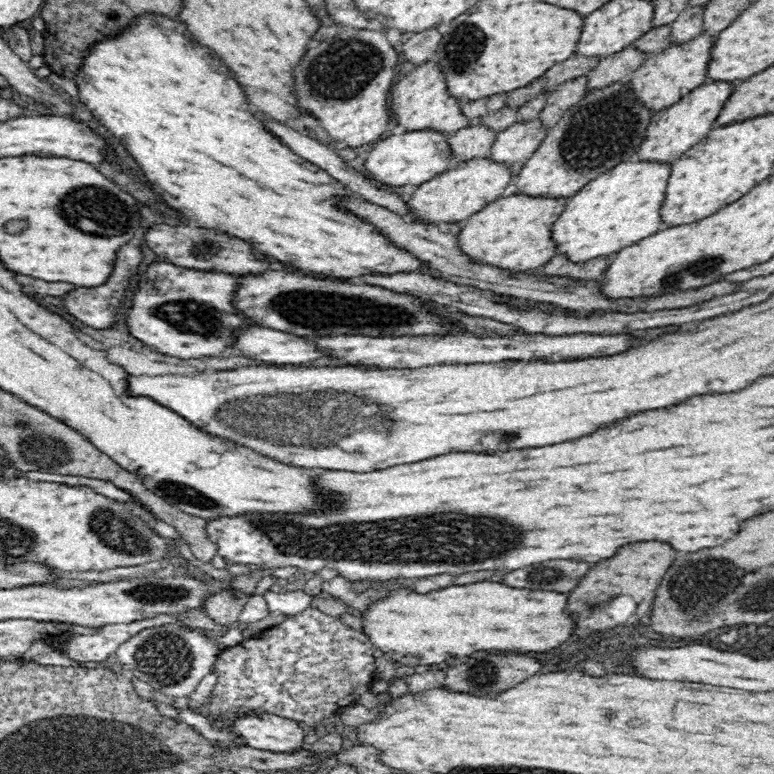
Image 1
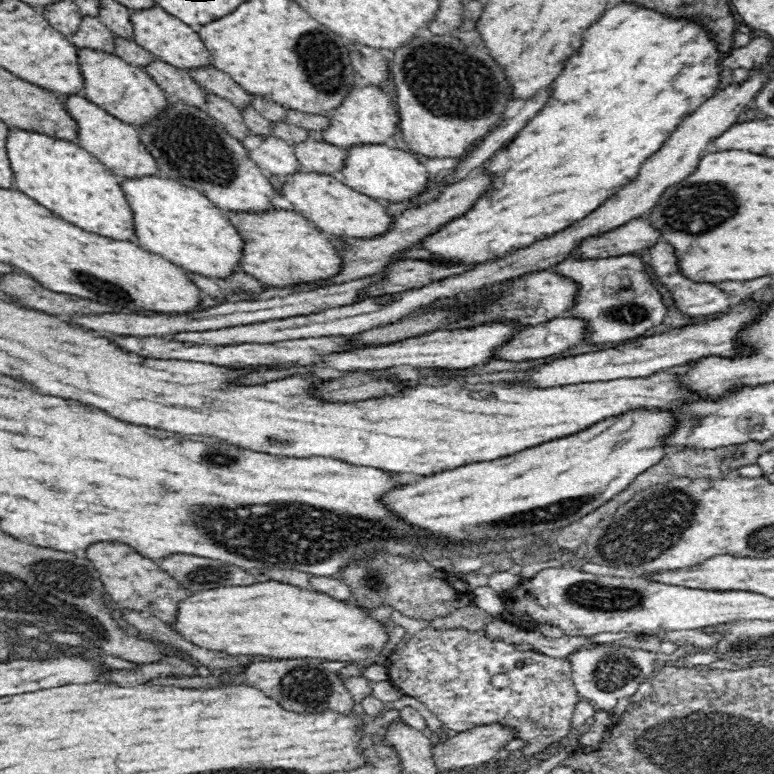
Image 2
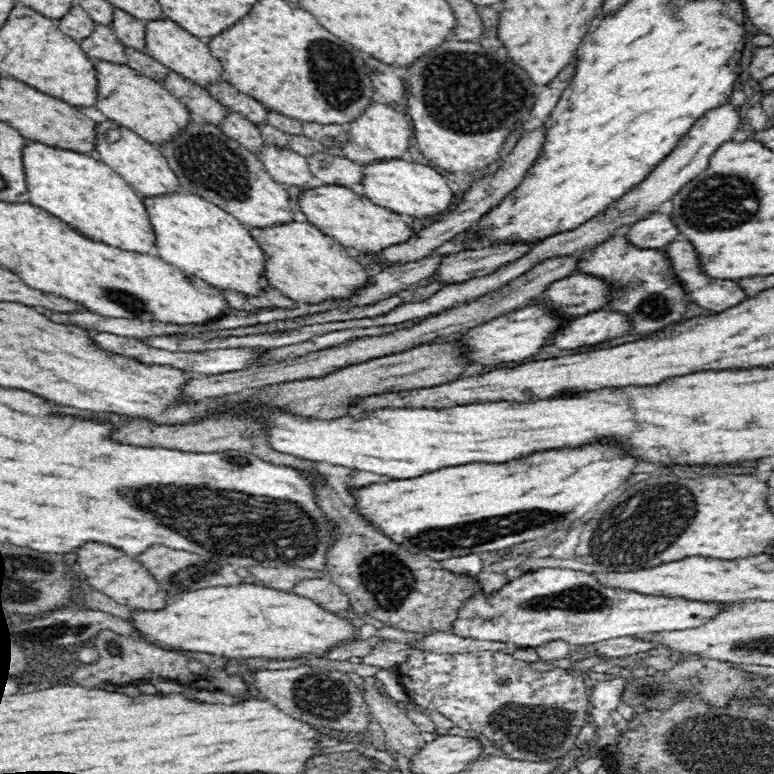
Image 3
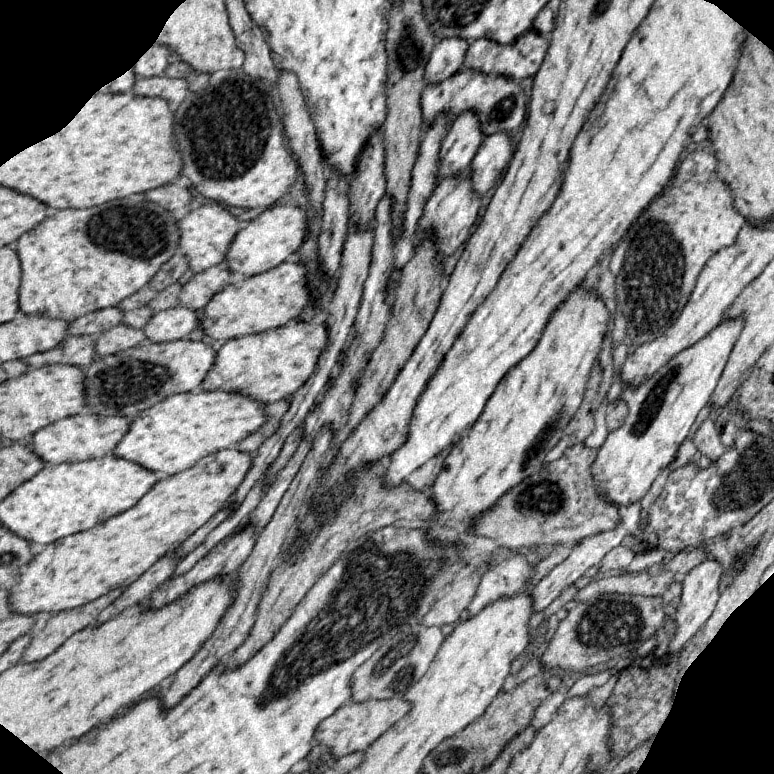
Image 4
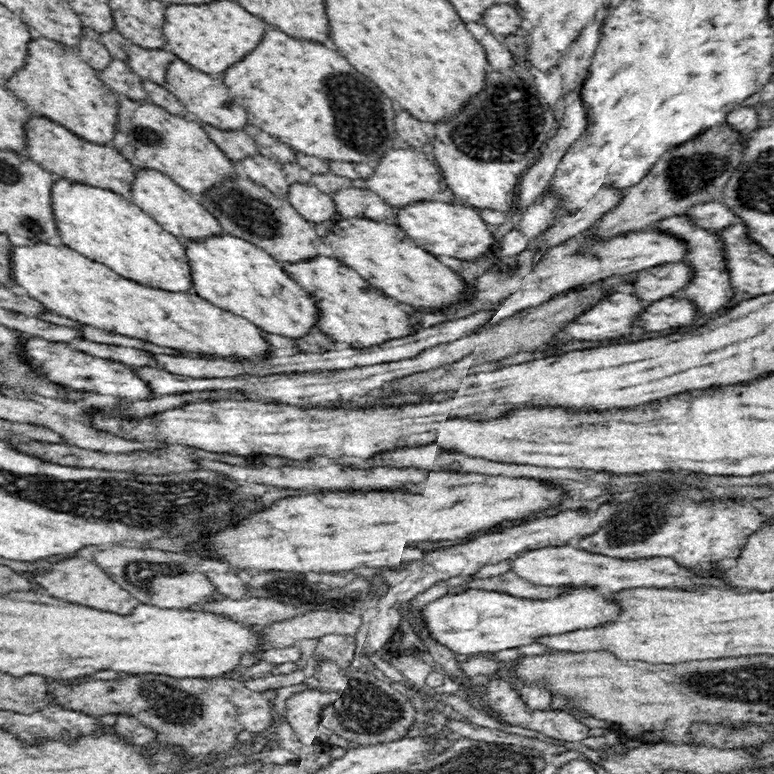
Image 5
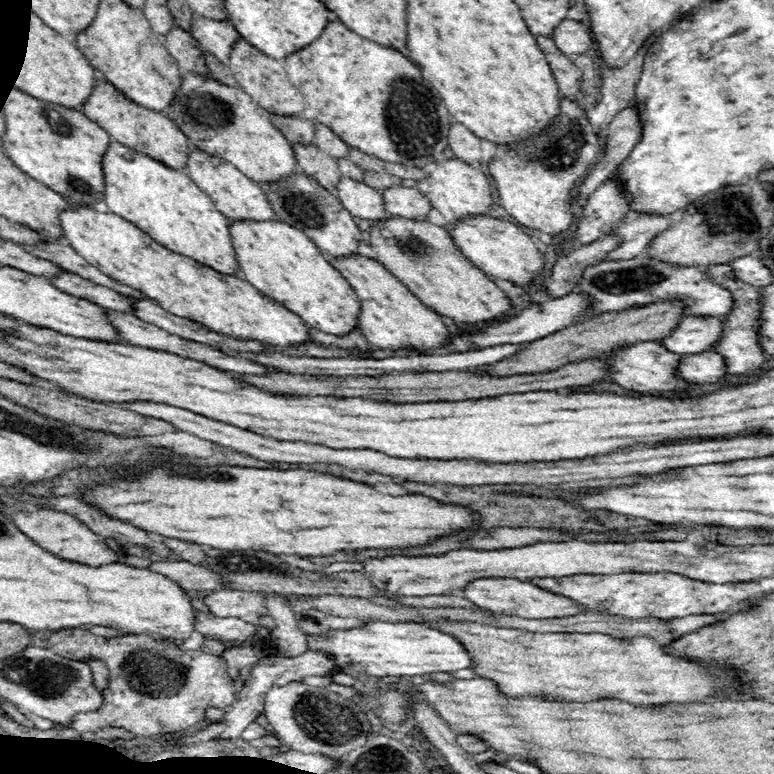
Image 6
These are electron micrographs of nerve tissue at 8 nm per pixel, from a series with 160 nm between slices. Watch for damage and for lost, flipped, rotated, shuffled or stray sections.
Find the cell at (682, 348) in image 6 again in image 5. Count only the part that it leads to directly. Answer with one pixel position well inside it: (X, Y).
(656, 283)

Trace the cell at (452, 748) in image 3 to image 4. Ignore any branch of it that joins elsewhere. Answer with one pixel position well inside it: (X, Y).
(699, 599)

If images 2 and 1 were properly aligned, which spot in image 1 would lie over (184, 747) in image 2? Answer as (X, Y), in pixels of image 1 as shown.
(589, 747)

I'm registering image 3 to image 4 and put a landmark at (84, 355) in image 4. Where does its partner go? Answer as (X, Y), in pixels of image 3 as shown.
(224, 130)

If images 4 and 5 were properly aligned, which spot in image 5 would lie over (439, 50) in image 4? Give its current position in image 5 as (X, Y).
(689, 206)

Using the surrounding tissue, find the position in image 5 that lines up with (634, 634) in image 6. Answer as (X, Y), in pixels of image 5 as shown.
(671, 586)

